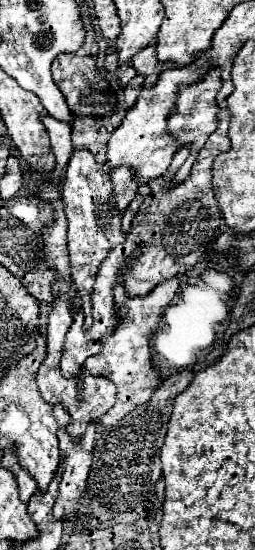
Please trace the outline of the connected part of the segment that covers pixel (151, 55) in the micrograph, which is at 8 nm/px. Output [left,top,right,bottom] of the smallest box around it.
[131,41,159,75]

